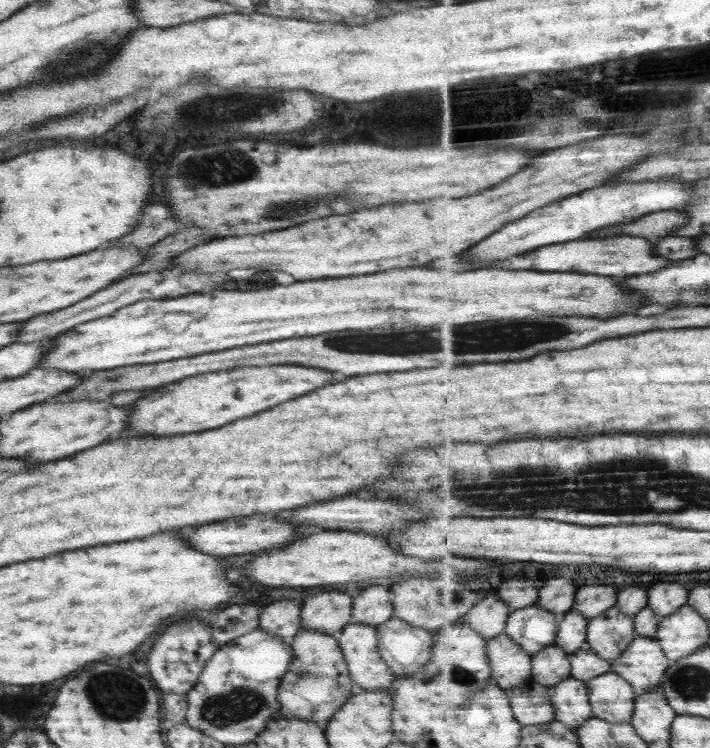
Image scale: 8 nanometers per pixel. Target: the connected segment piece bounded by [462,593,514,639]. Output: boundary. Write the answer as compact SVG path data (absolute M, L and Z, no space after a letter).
M497 593L487 596L480 604L476 605L463 618L462 623L469 624L487 639L492 639L506 632L513 612L511 606Z

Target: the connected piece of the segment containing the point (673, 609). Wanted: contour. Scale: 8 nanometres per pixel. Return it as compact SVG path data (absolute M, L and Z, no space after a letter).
M652 582L649 586L649 606L661 619L672 616L689 604L691 590L678 582Z

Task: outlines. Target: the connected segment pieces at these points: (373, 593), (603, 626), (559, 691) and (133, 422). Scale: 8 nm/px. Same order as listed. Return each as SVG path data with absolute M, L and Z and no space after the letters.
M366 586L353 598L352 621L377 627L394 616L390 590L386 586Z
M615 606L590 621L588 643L593 652L612 663L631 648L637 635L635 619Z
M569 678L553 688L557 720L578 732L595 716L587 682Z
M246 366L224 372L208 372L184 378L184 382L174 382L156 388L152 394L140 398L130 414L128 426L138 432L138 436L168 436L168 434L188 434L224 426L238 418L252 416L256 412L278 406L286 400L302 396L310 390L322 388L324 382L332 380L334 374L326 370L306 368L306 366Z

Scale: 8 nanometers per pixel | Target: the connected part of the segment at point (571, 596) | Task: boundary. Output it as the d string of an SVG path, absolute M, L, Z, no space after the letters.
M554 578L545 584L546 586L541 588L538 606L555 612L562 620L575 608L576 597L580 588L568 578Z

